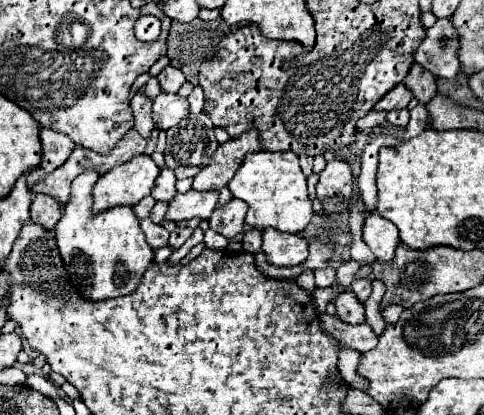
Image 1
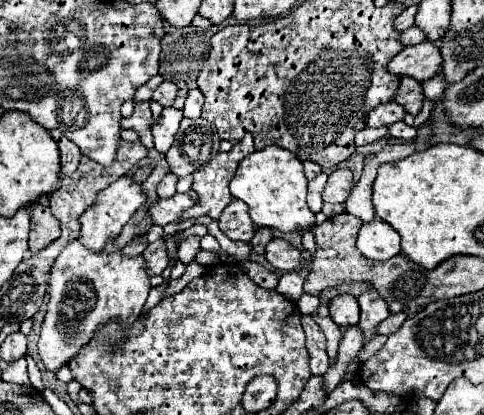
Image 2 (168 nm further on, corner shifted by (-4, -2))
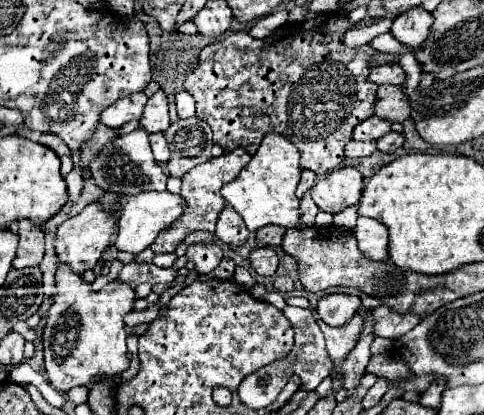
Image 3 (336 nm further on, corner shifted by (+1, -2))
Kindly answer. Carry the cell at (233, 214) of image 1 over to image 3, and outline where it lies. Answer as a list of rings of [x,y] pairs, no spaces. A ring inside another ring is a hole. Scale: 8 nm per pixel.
[[[226,205],[218,215],[216,237],[228,245],[242,245],[246,243],[248,235],[250,231],[244,227],[244,221],[240,219],[240,215],[236,215],[236,211],[232,211],[232,207]]]

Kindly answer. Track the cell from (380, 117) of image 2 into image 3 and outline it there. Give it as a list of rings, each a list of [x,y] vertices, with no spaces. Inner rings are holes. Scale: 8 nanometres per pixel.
[[[372,115],[364,123],[354,127],[354,135],[352,137],[360,139],[360,141],[370,141],[370,139],[378,139],[378,137],[390,133],[390,131],[392,131],[392,123],[390,121]]]

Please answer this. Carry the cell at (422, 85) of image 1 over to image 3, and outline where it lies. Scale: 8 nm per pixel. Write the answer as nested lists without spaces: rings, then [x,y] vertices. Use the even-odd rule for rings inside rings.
[[[380,85],[376,93],[376,115],[388,121],[406,121],[410,119],[410,99],[400,85]]]

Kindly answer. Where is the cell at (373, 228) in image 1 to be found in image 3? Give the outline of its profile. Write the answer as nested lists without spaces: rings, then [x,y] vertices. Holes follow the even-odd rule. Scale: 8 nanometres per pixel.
[[[358,217],[354,227],[358,249],[370,261],[384,261],[388,257],[388,227],[370,217]]]

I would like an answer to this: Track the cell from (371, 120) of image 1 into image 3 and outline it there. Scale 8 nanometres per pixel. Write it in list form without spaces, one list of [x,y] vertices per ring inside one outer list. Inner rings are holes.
[[[350,139],[346,145],[346,157],[366,157],[376,151],[376,141],[356,141]]]

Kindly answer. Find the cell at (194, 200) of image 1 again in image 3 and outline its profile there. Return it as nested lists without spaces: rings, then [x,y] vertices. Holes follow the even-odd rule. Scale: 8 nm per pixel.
[[[150,191],[150,193],[138,193],[138,195],[124,195],[120,197],[120,219],[118,219],[118,237],[114,241],[118,251],[128,251],[128,253],[140,253],[144,251],[148,245],[154,243],[156,235],[170,227],[170,223],[184,213],[186,209],[186,201],[180,195],[174,195],[170,191]]]

